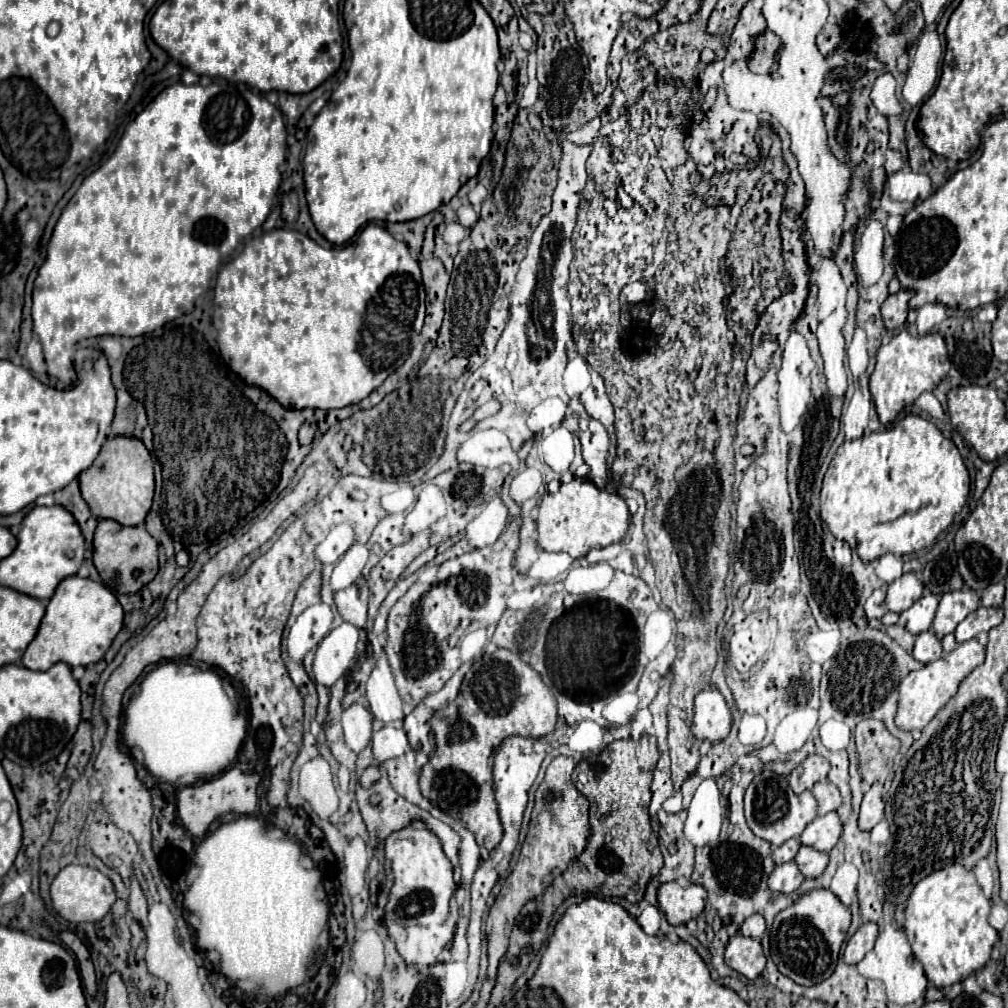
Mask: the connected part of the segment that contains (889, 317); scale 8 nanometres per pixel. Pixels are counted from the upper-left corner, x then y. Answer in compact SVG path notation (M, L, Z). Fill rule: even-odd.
M899 291L895 295L889 295L881 307L881 317L883 317L883 323L885 323L885 329L887 331L893 331L897 327L903 327L905 325L905 319L907 319L907 303L909 299L913 297L911 291Z

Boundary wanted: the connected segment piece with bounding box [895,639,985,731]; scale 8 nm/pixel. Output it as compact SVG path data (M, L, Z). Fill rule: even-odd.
M969 639L961 643L955 651L943 655L937 661L927 663L919 671L911 671L901 683L899 683L899 711L895 717L895 725L903 731L913 731L913 729L923 729L933 715L941 707L947 705L947 701L957 693L959 683L977 667L985 661L985 647L977 643L977 639Z

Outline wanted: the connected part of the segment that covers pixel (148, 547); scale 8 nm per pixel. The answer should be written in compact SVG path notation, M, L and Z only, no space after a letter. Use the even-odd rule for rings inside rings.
M101 519L93 537L93 563L111 591L137 593L157 575L157 541L147 533L145 525L123 527L113 519ZM133 569L141 569L139 579L133 579Z

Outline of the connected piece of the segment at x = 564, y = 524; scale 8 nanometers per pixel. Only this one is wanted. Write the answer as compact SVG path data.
M573 477L569 483L561 483L557 493L543 493L537 517L537 543L545 551L565 551L573 559L587 555L589 549L607 547L625 537L629 529L629 509L623 497L607 489L599 489L589 479Z

